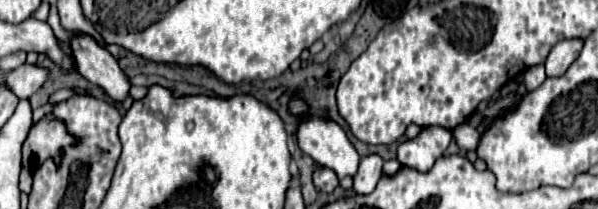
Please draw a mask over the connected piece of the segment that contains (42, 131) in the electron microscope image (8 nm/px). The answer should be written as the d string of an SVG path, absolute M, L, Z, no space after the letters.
M47 114L37 126L31 128L25 140L25 166L31 168L33 154L39 158L39 162L43 162L45 158L59 160L61 148L69 144L73 144L73 138L65 130L65 124L53 120L51 114Z

